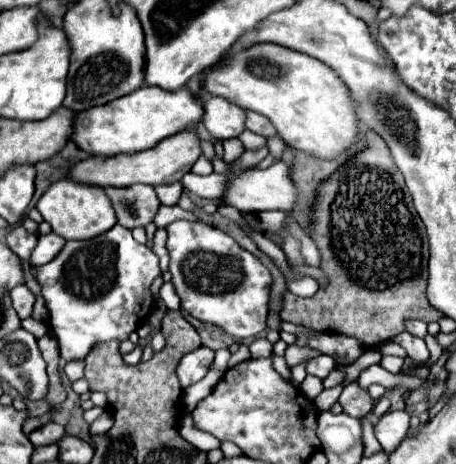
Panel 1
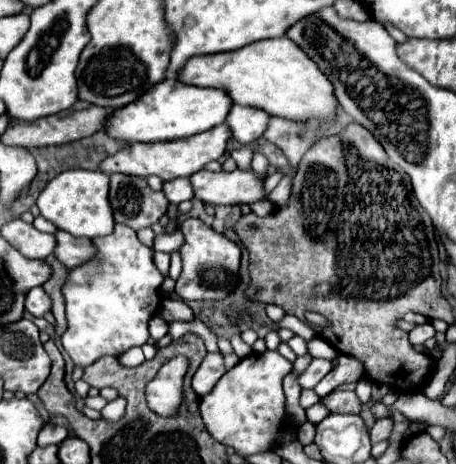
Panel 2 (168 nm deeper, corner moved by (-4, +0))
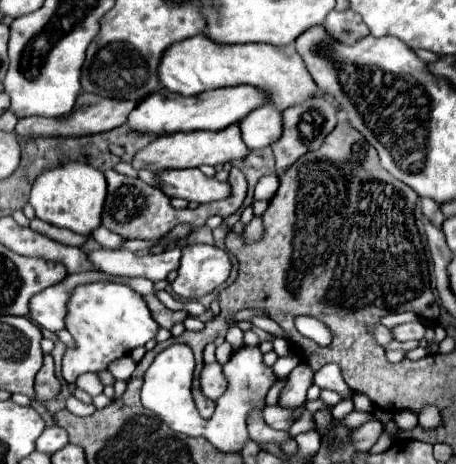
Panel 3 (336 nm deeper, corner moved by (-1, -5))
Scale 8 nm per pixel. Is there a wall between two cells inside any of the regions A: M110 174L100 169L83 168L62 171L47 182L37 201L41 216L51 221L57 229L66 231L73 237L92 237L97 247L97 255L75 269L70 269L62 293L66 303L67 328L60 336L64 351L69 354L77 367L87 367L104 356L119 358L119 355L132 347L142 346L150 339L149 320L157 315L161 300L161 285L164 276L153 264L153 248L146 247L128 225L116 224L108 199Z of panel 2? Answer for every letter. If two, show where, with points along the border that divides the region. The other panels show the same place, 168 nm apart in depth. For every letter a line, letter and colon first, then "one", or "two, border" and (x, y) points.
A: two, border (116, 224), (109, 232), (92, 237)

